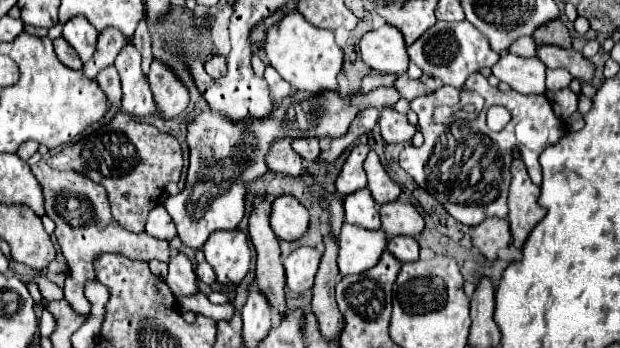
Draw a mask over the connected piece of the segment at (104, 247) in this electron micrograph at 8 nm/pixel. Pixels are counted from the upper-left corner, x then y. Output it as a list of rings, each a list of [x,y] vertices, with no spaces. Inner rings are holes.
[[[40,160],[38,164],[32,166],[32,174],[36,176],[36,180],[42,186],[46,216],[52,218],[56,224],[54,236],[72,270],[70,278],[66,280],[66,286],[64,286],[64,296],[78,314],[90,314],[92,304],[84,294],[84,286],[86,286],[86,282],[96,280],[96,272],[92,270],[92,266],[100,254],[116,252],[116,254],[124,254],[128,258],[138,258],[138,260],[158,258],[162,262],[168,262],[168,258],[170,258],[168,242],[160,240],[160,238],[152,238],[146,232],[132,234],[132,232],[124,230],[122,226],[118,226],[114,216],[110,214],[106,190],[102,186],[98,186],[96,182],[92,182],[88,176],[78,174],[78,172],[56,172],[50,166],[46,166],[44,160]]]

